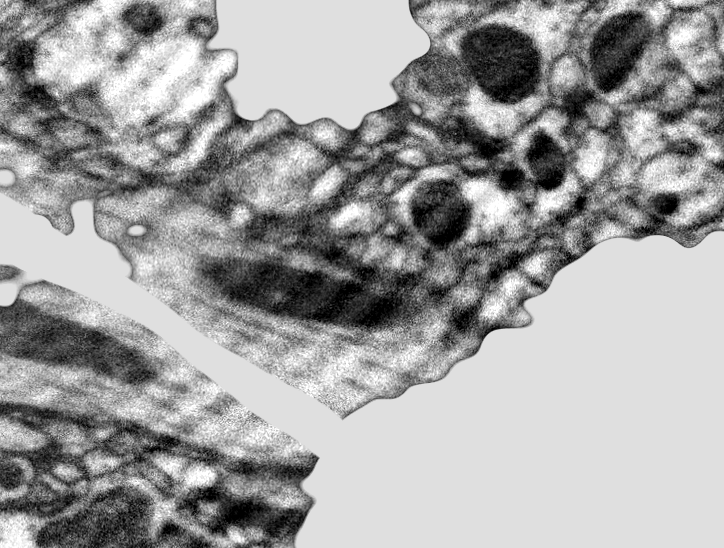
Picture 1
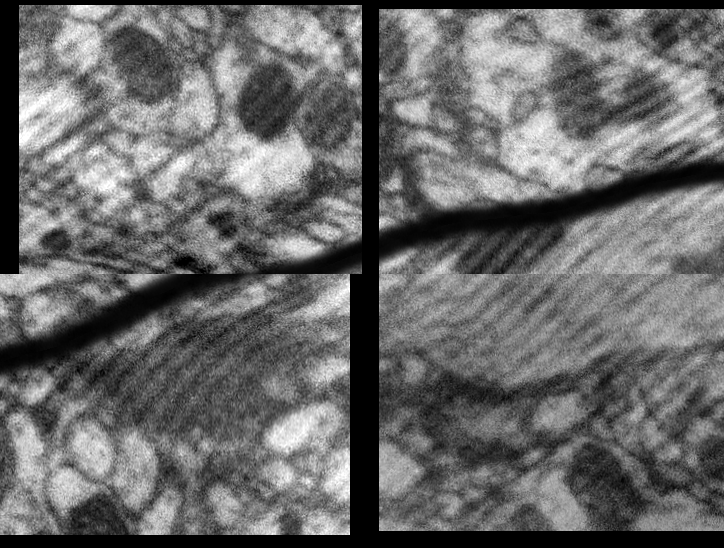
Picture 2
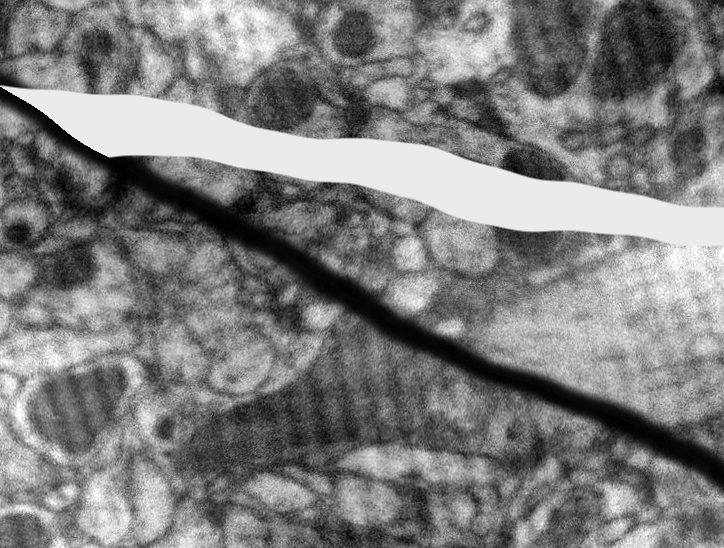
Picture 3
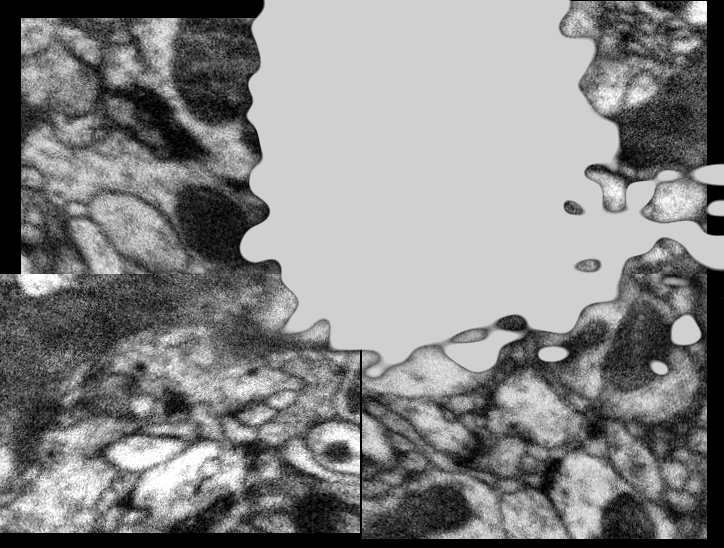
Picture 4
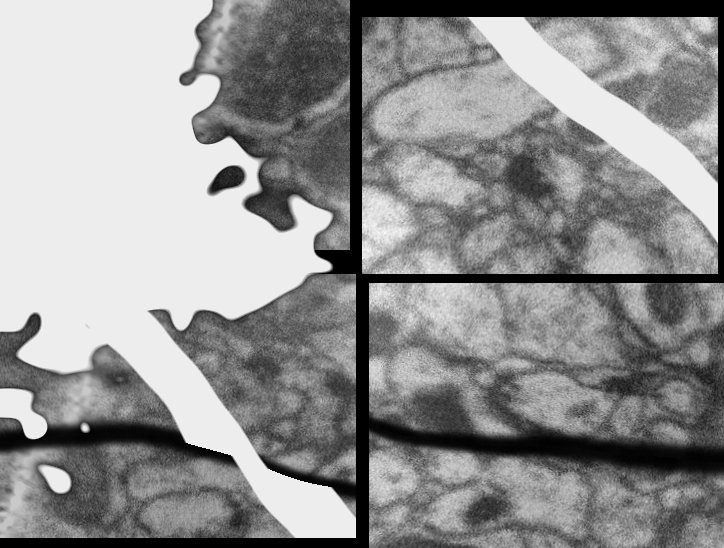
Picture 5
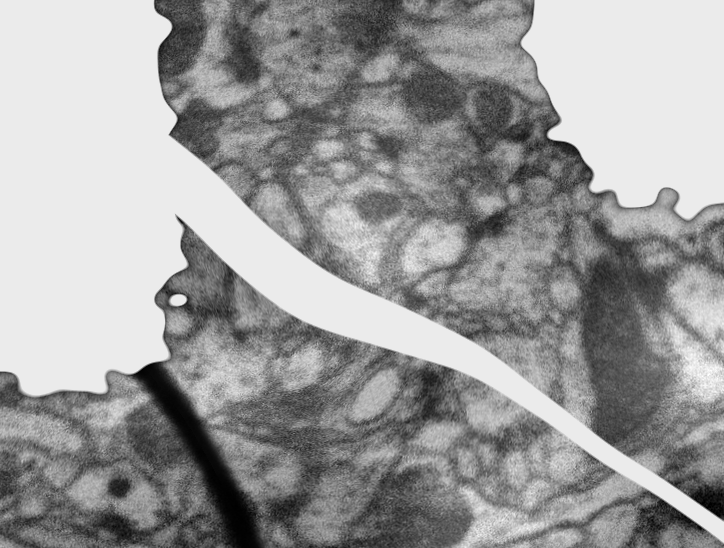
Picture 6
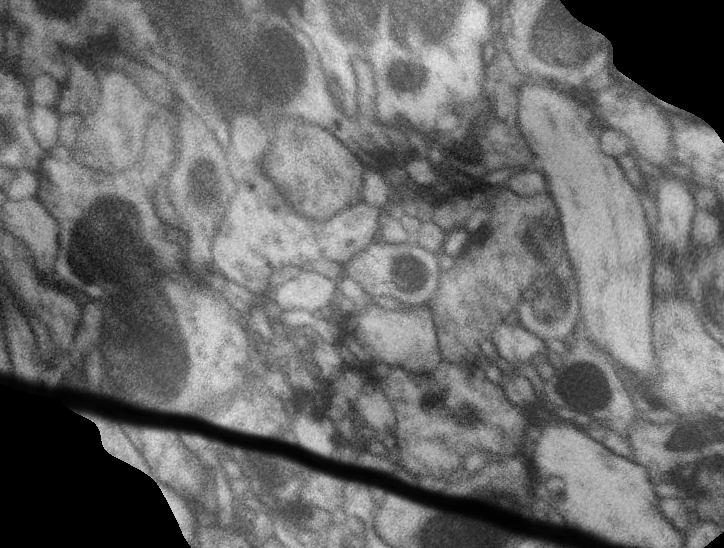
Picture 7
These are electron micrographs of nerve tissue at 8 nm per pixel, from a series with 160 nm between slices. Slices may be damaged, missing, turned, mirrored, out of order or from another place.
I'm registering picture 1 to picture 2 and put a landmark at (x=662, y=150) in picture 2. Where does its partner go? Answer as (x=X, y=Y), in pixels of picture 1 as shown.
(x=75, y=107)

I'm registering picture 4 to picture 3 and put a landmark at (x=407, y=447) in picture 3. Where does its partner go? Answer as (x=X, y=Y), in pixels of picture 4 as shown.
(x=42, y=431)

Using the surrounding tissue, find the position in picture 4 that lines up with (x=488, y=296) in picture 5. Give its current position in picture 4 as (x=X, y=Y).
(x=499, y=520)

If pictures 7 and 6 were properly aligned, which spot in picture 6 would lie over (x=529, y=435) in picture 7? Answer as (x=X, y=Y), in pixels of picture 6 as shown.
(x=575, y=214)

